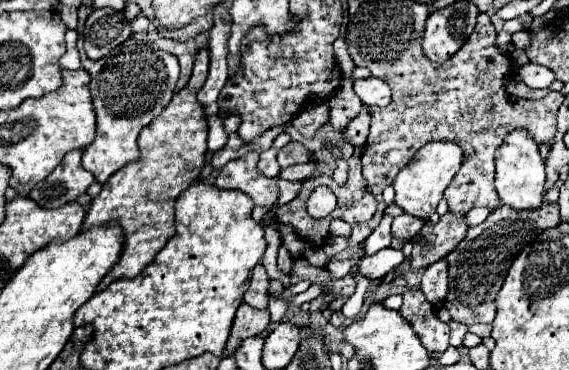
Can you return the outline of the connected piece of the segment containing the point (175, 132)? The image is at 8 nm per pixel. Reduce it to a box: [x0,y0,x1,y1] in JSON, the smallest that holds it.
[81,48,207,290]

